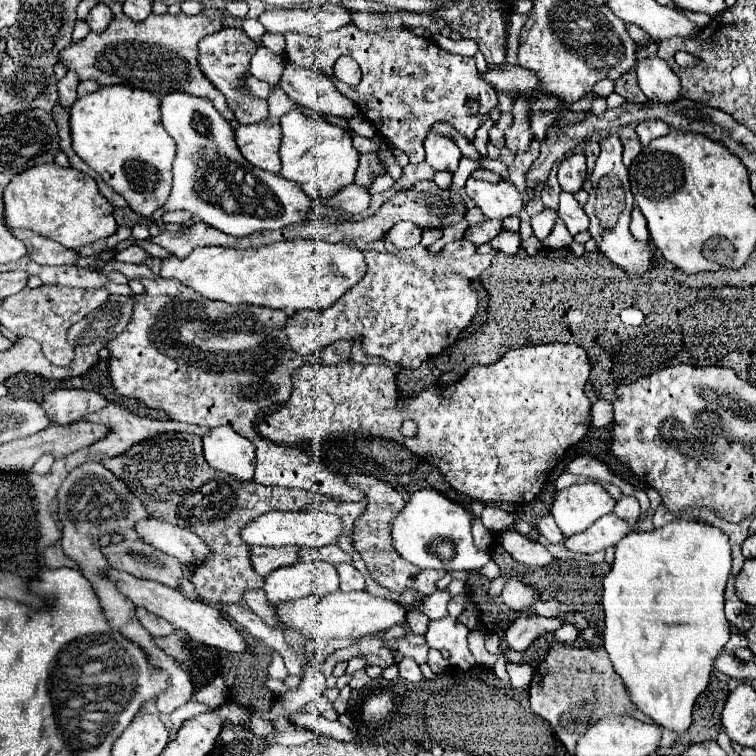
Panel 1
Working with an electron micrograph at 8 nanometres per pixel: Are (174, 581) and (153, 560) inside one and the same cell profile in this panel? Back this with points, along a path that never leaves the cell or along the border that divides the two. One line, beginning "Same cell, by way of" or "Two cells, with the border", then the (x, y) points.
Same cell, by way of (161, 572)

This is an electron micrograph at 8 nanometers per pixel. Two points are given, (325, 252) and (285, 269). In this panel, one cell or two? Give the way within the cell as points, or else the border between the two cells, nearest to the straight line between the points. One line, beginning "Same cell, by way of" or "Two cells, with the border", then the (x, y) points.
Same cell, by way of (308, 259)

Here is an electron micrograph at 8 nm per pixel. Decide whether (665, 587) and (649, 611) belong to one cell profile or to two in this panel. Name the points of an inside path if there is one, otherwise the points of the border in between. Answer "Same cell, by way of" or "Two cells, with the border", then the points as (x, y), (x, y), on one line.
Same cell, by way of (650, 594)

